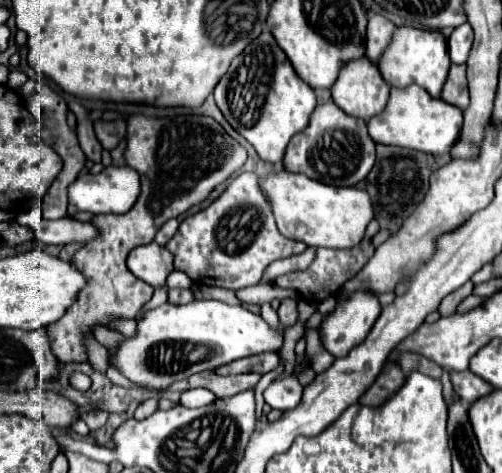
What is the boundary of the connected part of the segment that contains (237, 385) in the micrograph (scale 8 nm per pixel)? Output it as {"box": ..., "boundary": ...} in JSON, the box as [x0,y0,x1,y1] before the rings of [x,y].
{"box":[167,370,259,398],"boundary":[[[211,370],[209,372],[201,372],[195,374],[187,380],[179,380],[179,384],[171,384],[171,388],[167,390],[175,390],[175,392],[185,392],[191,388],[209,388],[217,398],[227,398],[227,396],[235,396],[239,392],[245,392],[247,388],[255,388],[255,384],[259,382],[259,374],[237,374],[237,376],[215,376]]]}

